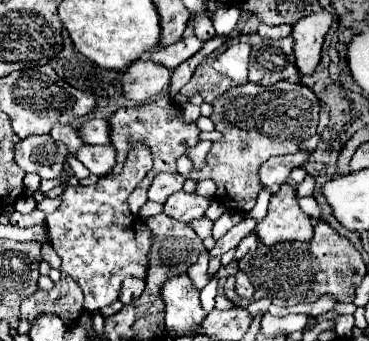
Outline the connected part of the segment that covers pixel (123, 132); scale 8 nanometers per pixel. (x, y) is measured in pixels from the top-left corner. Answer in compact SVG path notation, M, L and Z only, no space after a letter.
M160 95L156 97L152 103L146 103L146 105L136 105L136 107L122 107L118 109L110 119L108 119L108 125L110 125L110 143L114 145L116 149L116 165L112 169L112 173L120 173L120 167L124 165L124 159L126 159L126 153L130 149L130 141L128 139L134 139L134 141L146 141L152 149L152 157L154 157L154 167L152 171L144 177L144 181L140 183L140 187L136 187L128 199L128 205L130 205L130 211L132 213L138 213L140 207L146 203L146 191L152 183L152 179L158 175L158 173L174 173L176 171L176 159L180 155L186 153L188 147L194 147L198 143L198 127L192 123L192 125L186 125L182 121L180 115L172 115L168 111L168 107L172 107L172 101L168 99L168 95Z

